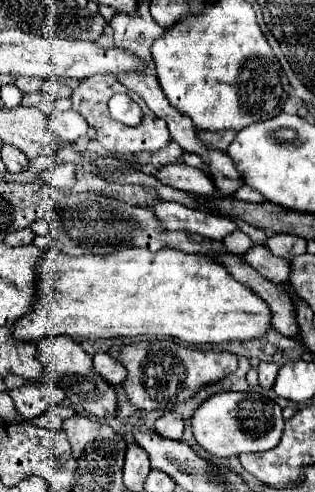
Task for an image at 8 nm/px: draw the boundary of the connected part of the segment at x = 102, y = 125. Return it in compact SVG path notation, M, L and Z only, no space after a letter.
M93 75L91 79L85 79L77 89L75 93L71 95L71 101L73 101L73 109L85 117L85 121L89 123L91 127L91 135L95 141L99 141L103 145L105 151L109 151L111 155L115 157L125 157L125 155L133 155L133 153L143 153L143 151L149 151L149 153L155 153L159 149L163 149L167 143L169 143L169 129L167 129L167 123L163 119L159 119L145 103L143 99L137 99L137 103L141 105L143 109L143 121L139 127L127 127L119 121L115 121L111 115L109 115L109 109L107 109L107 101L115 95L115 93L127 93L133 97L133 93L123 87L113 75Z

